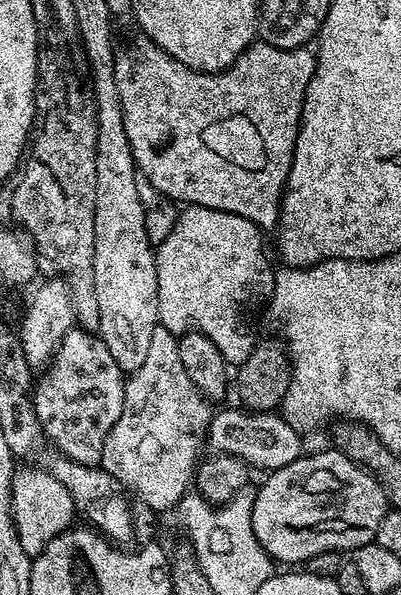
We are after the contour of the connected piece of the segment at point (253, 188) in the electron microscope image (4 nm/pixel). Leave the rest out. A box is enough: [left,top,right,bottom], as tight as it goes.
[114,36,318,232]

